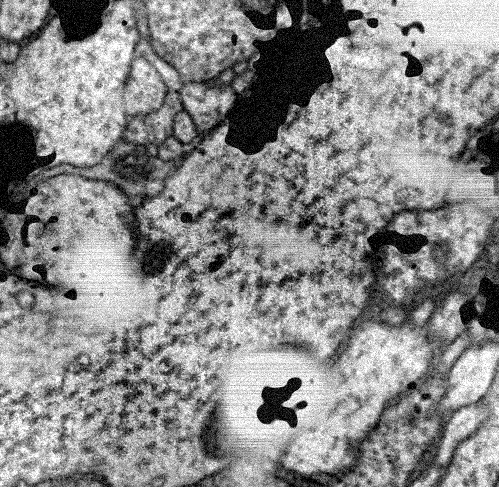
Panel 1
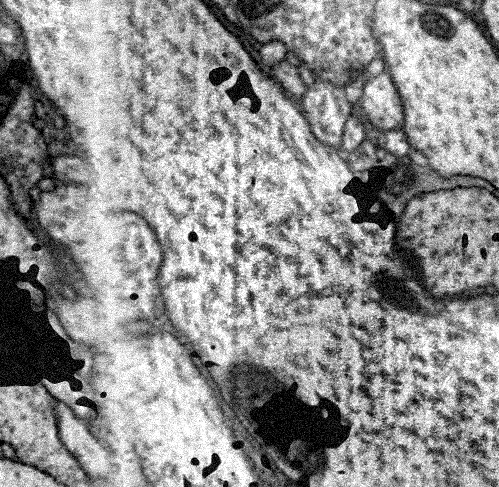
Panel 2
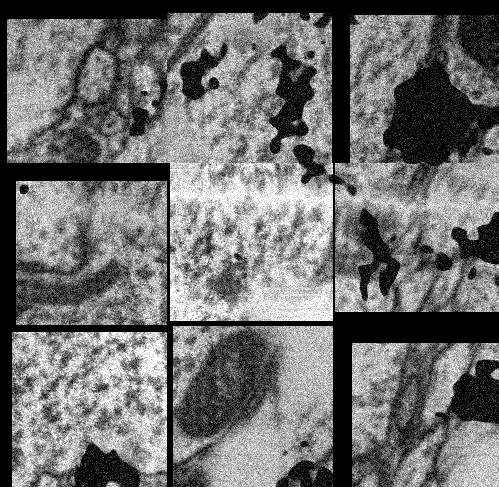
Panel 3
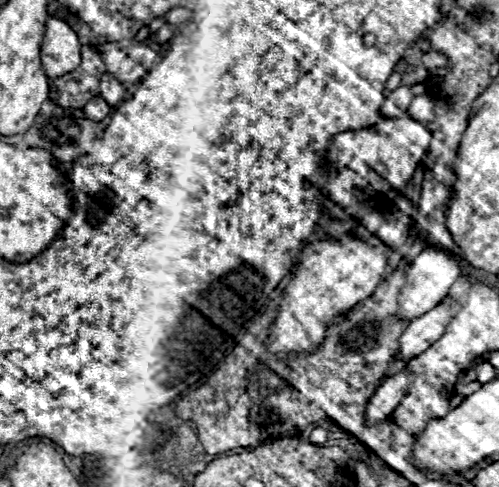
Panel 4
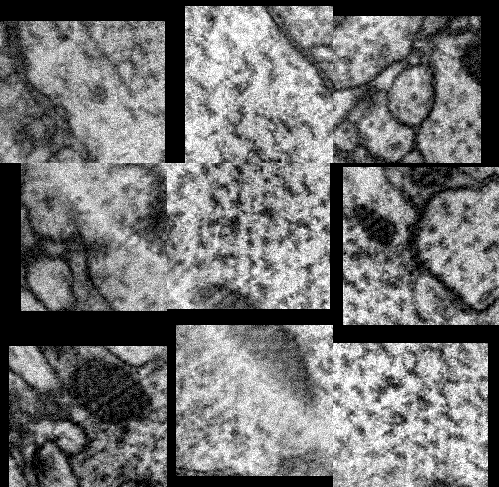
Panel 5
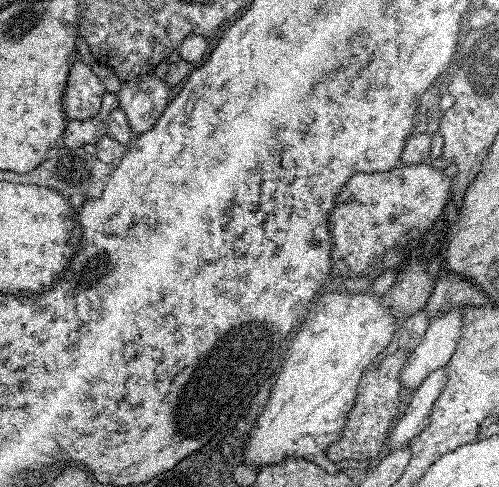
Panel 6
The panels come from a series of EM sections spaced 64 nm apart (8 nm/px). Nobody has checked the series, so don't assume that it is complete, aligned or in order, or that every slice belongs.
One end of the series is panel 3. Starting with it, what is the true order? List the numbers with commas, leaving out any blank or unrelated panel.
3, 2, 6, 1, 4, 5

